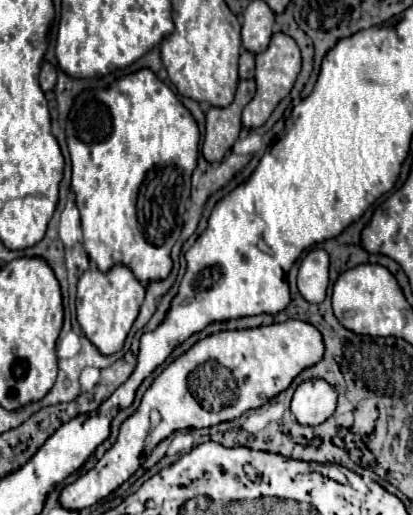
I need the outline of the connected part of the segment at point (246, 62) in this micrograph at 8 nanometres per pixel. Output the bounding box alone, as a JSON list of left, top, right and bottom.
[239,51,255,79]

